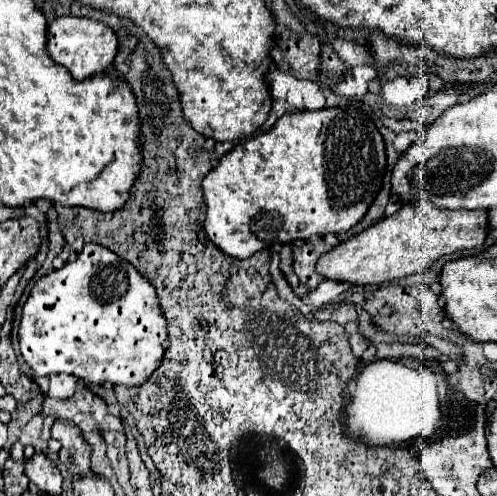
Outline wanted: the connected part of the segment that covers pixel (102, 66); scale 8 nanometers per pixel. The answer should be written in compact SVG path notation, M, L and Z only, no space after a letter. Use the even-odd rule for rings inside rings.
M60 16L48 26L48 54L56 64L62 64L70 70L76 80L84 80L96 74L102 74L114 60L118 52L118 36L110 26L92 18L78 16Z

